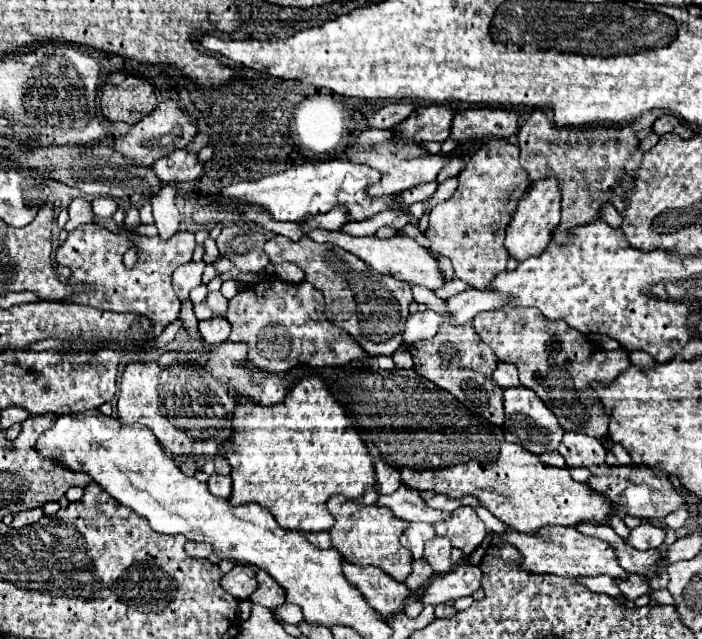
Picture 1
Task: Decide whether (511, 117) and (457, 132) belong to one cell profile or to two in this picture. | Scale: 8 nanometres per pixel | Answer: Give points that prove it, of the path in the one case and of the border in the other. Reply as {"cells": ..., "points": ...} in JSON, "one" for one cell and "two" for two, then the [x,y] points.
{"cells":"one","points":[[498,116],[480,129]]}

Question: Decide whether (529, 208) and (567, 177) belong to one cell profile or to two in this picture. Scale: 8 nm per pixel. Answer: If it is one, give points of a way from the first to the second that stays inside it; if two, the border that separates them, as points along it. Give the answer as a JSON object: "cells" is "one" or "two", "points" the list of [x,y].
{"cells":"two","points":[[532,182],[538,182],[544,179],[544,177],[557,179],[562,200],[560,203],[560,222],[552,231],[552,239]]}

